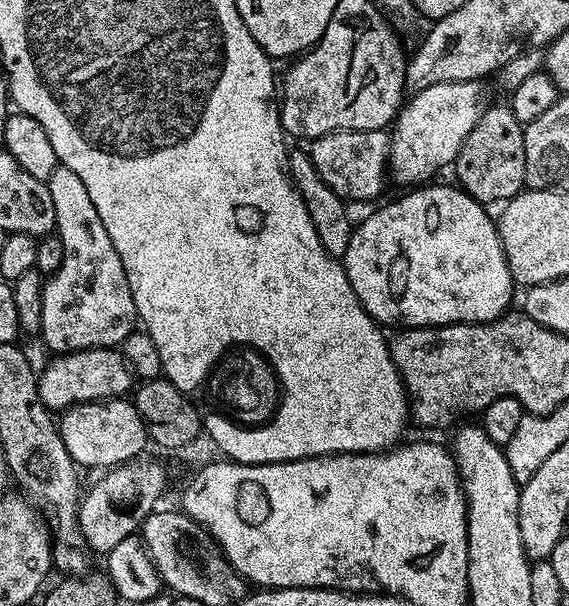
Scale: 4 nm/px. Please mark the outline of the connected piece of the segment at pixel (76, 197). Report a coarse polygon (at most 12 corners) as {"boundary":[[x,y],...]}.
{"boundary":[[47,180],[63,260],[43,283],[55,355],[122,346],[137,314],[85,183]]}

